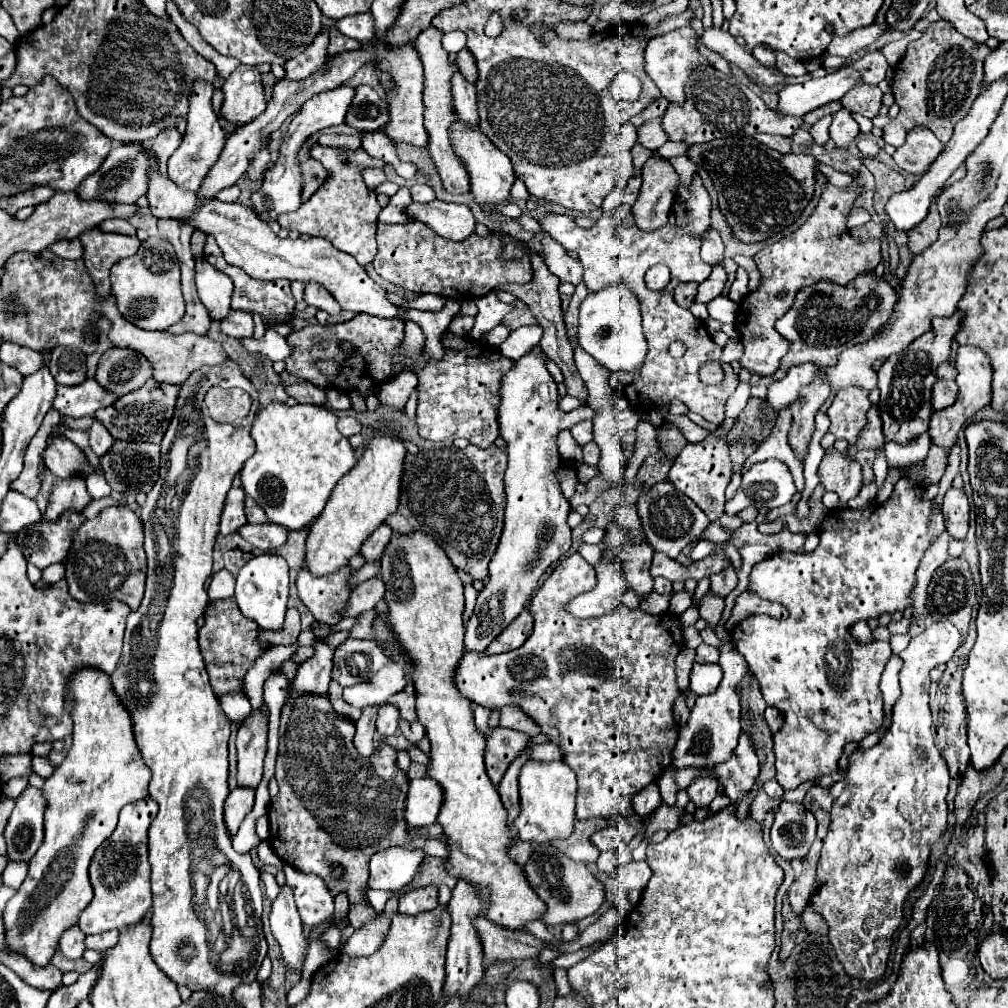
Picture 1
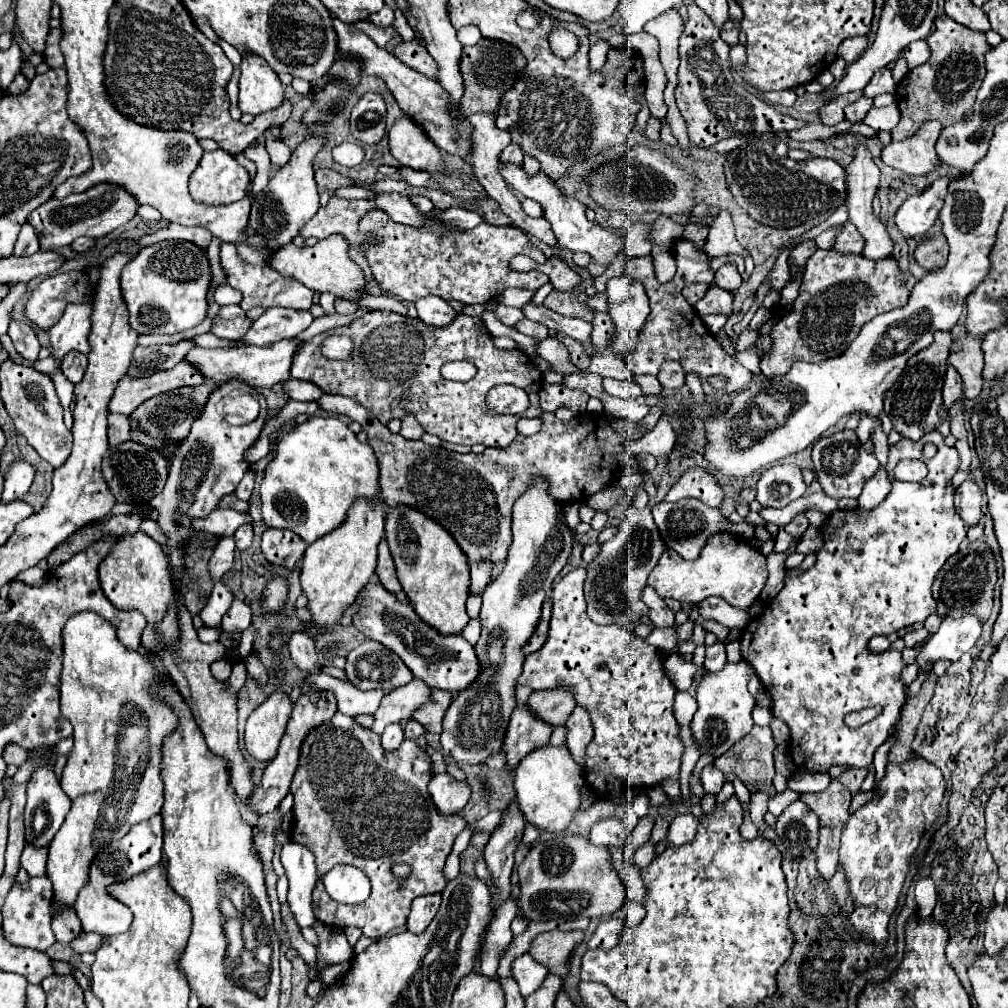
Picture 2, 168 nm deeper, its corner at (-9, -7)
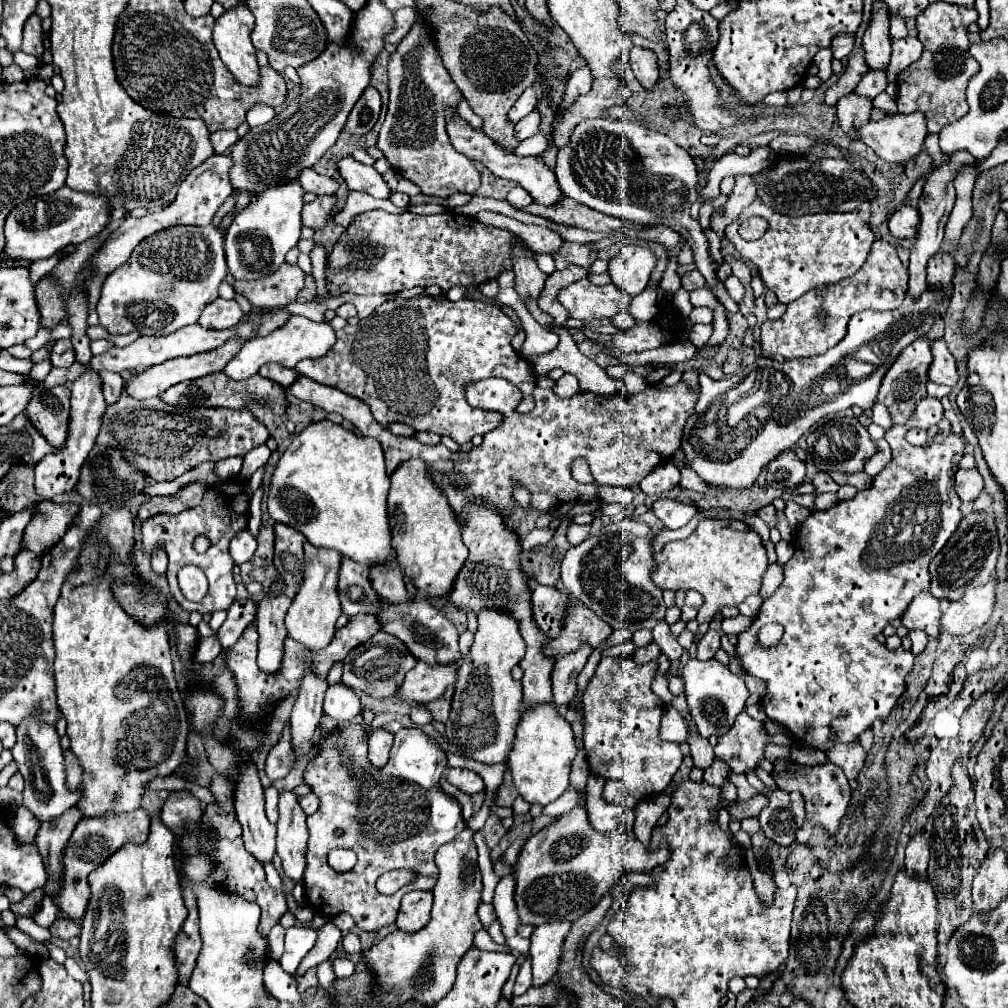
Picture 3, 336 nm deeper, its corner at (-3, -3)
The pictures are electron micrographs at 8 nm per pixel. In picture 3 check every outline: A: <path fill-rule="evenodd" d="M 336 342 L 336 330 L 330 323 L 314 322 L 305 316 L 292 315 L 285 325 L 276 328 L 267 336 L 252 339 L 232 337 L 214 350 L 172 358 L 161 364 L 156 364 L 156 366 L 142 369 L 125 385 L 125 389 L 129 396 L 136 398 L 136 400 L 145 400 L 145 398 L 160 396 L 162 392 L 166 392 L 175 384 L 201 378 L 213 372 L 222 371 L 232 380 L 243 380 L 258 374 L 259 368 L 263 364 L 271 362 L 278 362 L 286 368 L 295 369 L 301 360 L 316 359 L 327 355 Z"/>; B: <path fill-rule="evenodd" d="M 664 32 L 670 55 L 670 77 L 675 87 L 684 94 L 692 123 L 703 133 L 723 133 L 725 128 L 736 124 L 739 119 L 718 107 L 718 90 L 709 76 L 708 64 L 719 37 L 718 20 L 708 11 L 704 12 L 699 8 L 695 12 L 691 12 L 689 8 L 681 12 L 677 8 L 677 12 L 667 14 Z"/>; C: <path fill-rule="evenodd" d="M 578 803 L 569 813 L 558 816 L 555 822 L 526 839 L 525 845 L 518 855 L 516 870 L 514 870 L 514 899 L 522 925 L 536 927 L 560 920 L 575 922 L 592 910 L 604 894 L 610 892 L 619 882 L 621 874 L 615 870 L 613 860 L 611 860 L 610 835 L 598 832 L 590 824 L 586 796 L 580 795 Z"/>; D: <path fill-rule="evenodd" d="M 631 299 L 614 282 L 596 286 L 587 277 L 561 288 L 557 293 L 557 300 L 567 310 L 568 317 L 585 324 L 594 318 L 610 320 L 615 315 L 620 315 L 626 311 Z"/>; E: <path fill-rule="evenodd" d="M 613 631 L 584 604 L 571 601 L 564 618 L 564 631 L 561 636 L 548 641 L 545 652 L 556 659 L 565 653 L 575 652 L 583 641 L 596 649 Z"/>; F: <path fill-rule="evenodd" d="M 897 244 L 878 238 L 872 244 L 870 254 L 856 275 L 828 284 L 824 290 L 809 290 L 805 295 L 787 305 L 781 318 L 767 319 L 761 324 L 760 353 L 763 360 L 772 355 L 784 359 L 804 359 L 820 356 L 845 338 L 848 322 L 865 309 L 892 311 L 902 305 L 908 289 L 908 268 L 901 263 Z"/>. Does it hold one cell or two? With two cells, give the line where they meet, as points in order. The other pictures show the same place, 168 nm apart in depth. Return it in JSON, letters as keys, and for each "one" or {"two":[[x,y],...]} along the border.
{"A":{"two":[[248,339],[224,366],[222,371]]},"B":"one","C":"one","D":"one","E":"one","F":"one"}

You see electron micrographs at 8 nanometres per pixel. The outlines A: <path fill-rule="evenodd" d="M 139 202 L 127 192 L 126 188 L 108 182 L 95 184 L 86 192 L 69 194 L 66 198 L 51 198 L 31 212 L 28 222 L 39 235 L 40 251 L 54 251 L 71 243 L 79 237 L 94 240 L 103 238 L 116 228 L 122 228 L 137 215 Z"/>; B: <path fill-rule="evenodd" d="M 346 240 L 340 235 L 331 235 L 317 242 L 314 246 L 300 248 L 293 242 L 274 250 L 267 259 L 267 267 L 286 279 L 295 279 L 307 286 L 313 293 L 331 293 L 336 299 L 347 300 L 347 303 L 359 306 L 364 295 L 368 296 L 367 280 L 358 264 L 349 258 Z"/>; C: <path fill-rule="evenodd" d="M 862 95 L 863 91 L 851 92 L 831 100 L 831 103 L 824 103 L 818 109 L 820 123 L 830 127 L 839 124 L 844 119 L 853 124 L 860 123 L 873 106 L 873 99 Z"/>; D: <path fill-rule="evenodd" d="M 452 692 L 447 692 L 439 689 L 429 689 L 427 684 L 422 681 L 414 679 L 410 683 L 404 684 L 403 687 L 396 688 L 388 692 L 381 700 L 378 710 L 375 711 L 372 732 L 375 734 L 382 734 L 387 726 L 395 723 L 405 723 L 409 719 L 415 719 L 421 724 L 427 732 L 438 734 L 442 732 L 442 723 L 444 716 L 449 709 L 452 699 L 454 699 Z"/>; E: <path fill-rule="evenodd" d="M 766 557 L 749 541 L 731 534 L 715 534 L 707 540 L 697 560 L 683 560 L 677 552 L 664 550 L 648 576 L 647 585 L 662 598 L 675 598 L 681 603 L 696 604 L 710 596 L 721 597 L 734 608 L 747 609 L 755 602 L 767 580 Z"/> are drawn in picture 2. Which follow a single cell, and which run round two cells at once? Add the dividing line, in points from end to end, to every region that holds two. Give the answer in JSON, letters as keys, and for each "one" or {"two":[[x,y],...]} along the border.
{"A":"one","B":"one","C":{"two":[[862,97],[850,103],[843,110],[845,118]]},"D":{"two":[[431,690],[427,699],[411,714],[412,718]]},"E":"one"}

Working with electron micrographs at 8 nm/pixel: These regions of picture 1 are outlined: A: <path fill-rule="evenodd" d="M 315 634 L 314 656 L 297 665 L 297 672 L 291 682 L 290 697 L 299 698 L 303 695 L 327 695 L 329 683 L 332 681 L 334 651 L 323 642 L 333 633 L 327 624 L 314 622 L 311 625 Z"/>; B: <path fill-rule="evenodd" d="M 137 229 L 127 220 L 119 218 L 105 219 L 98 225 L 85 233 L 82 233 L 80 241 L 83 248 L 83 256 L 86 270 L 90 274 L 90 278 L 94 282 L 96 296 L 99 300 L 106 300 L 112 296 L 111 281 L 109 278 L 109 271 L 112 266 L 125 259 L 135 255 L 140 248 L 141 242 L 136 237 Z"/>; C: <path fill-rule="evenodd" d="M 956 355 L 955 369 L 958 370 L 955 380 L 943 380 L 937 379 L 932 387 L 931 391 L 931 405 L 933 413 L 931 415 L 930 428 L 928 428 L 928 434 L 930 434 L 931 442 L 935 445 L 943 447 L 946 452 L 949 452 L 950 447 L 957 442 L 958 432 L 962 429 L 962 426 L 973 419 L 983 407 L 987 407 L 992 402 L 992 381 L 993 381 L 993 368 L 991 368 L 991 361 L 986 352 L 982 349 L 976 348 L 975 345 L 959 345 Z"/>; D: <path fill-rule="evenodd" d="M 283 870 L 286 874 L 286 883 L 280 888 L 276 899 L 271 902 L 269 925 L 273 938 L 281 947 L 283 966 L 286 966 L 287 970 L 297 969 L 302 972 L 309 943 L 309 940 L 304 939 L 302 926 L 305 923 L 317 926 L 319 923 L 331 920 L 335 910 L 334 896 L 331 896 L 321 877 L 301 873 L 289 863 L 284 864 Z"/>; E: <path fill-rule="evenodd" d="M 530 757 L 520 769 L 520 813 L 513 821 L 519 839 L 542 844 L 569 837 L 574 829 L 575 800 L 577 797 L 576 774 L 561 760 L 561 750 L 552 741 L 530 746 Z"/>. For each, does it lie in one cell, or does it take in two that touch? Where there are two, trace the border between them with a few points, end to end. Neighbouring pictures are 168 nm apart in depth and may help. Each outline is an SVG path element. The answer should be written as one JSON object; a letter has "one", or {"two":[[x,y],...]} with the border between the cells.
{"A":"one","B":{"two":[[96,227],[106,233],[115,231],[135,236]]},"C":{"two":[[955,380],[957,392],[954,402],[933,412]]},"D":{"two":[[285,884],[292,890],[294,904],[297,907],[302,924]]},"E":{"two":[[530,756],[540,761],[560,760]]}}

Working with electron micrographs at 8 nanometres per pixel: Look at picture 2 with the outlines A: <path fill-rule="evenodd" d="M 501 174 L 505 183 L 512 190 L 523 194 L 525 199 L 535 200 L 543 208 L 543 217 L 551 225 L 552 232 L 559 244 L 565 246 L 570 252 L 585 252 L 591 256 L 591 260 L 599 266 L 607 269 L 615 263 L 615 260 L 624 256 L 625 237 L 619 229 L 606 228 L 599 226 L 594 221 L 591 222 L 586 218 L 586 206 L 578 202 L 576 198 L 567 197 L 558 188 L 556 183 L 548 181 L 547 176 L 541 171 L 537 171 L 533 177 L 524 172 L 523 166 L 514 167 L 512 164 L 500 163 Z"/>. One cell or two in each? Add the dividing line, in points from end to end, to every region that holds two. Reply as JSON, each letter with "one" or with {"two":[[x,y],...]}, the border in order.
{"A":"one"}

